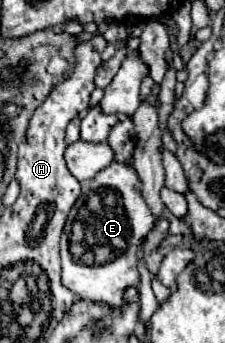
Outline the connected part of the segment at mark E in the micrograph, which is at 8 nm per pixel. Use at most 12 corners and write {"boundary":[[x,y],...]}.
{"boundary":[[134,166],[82,182],[62,284],[120,306],[154,228]]}

